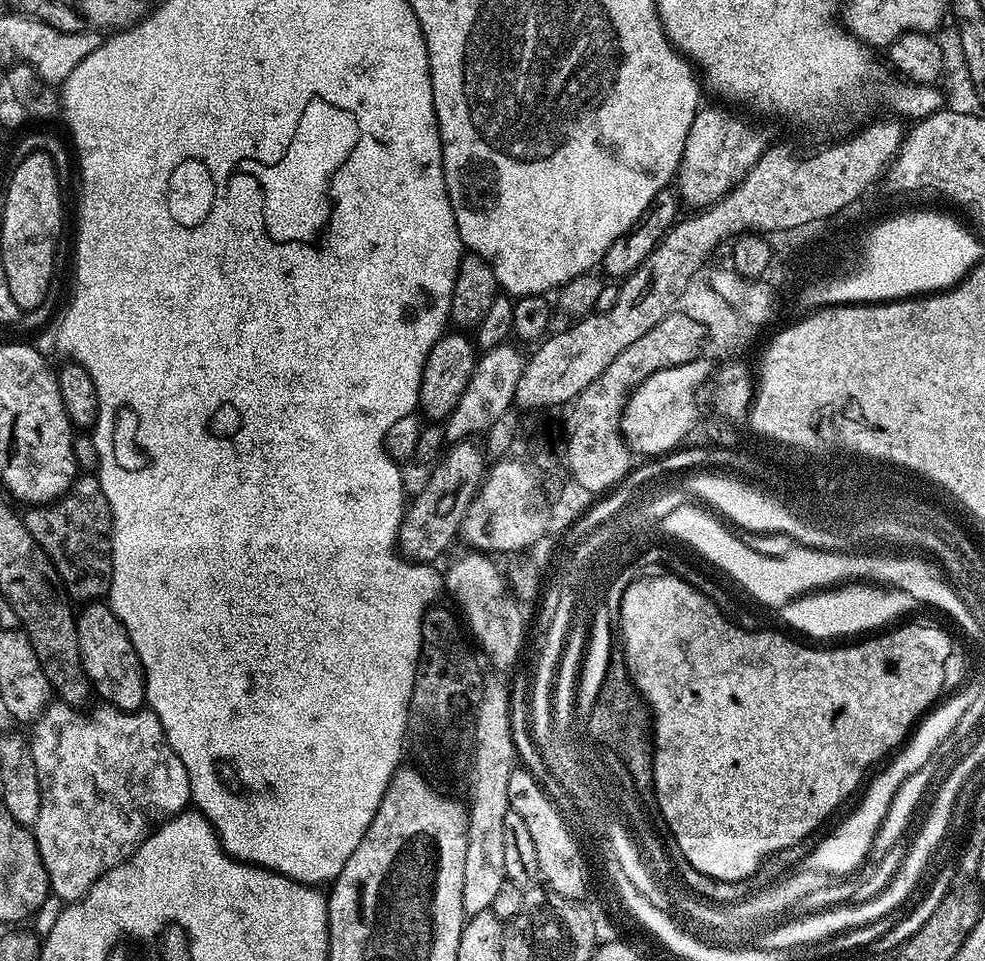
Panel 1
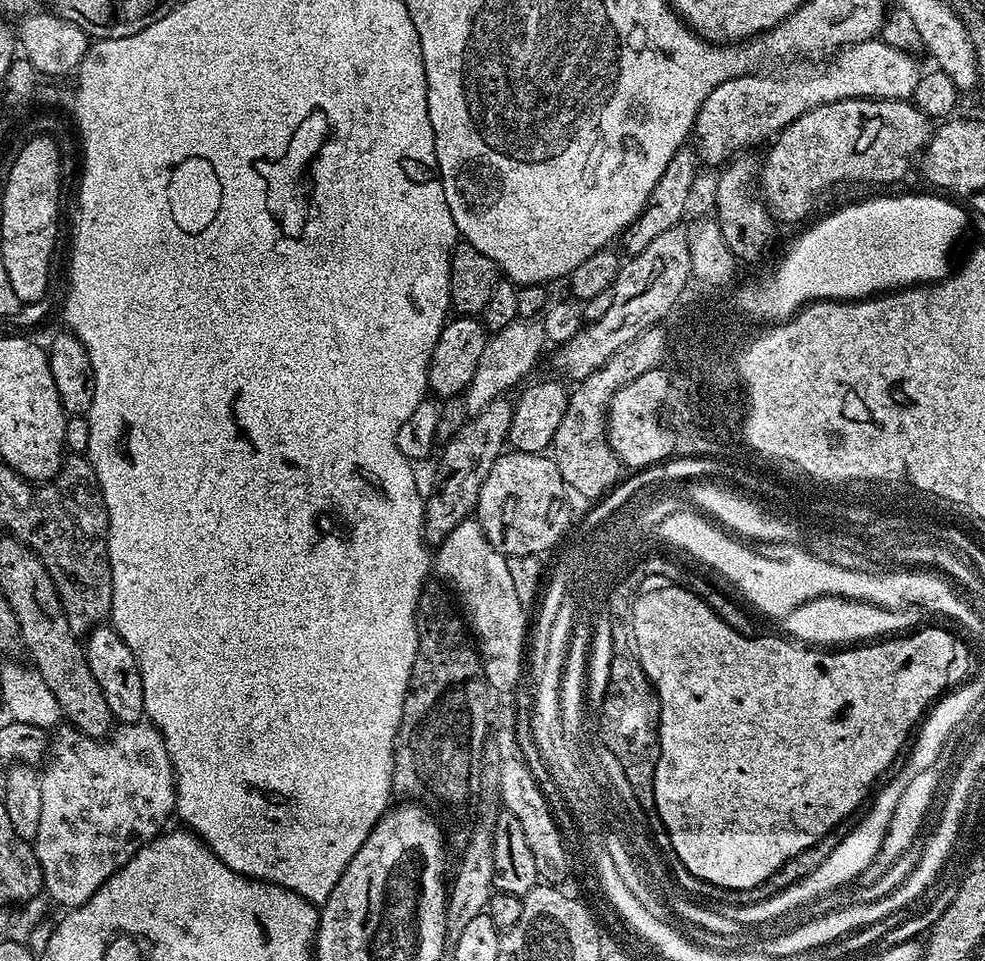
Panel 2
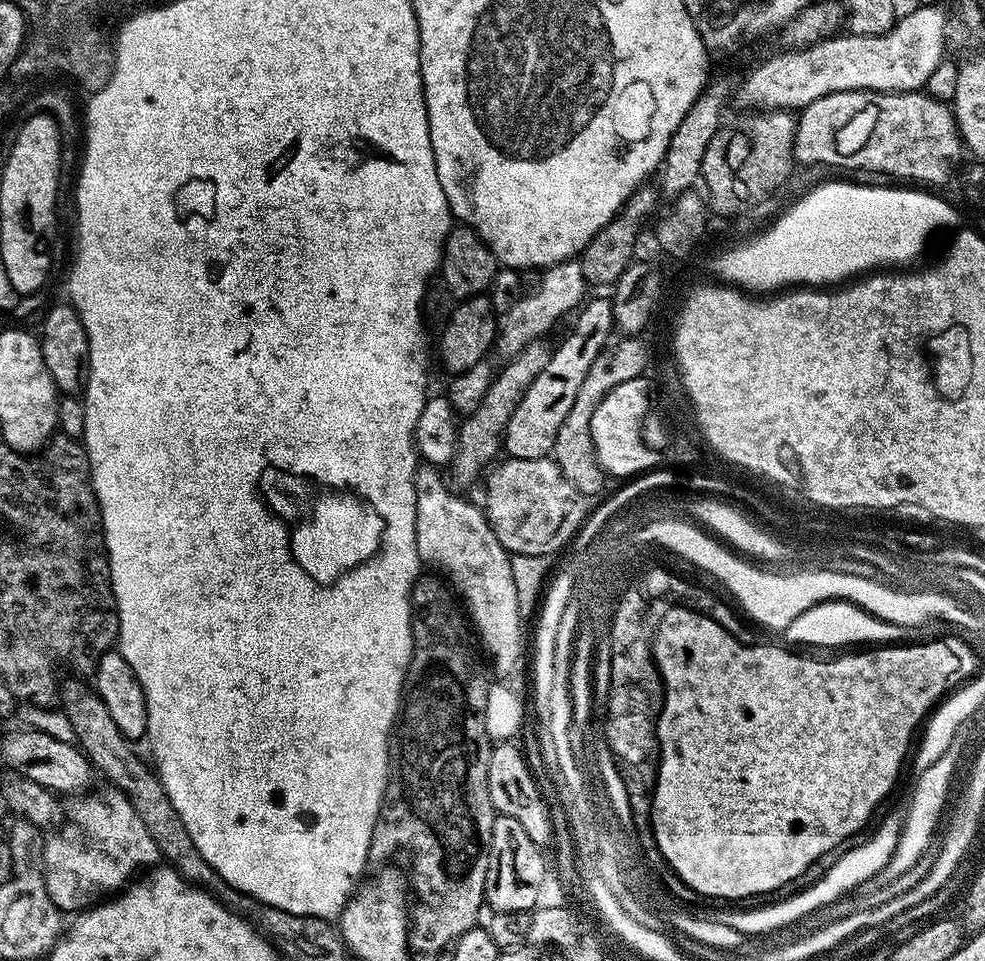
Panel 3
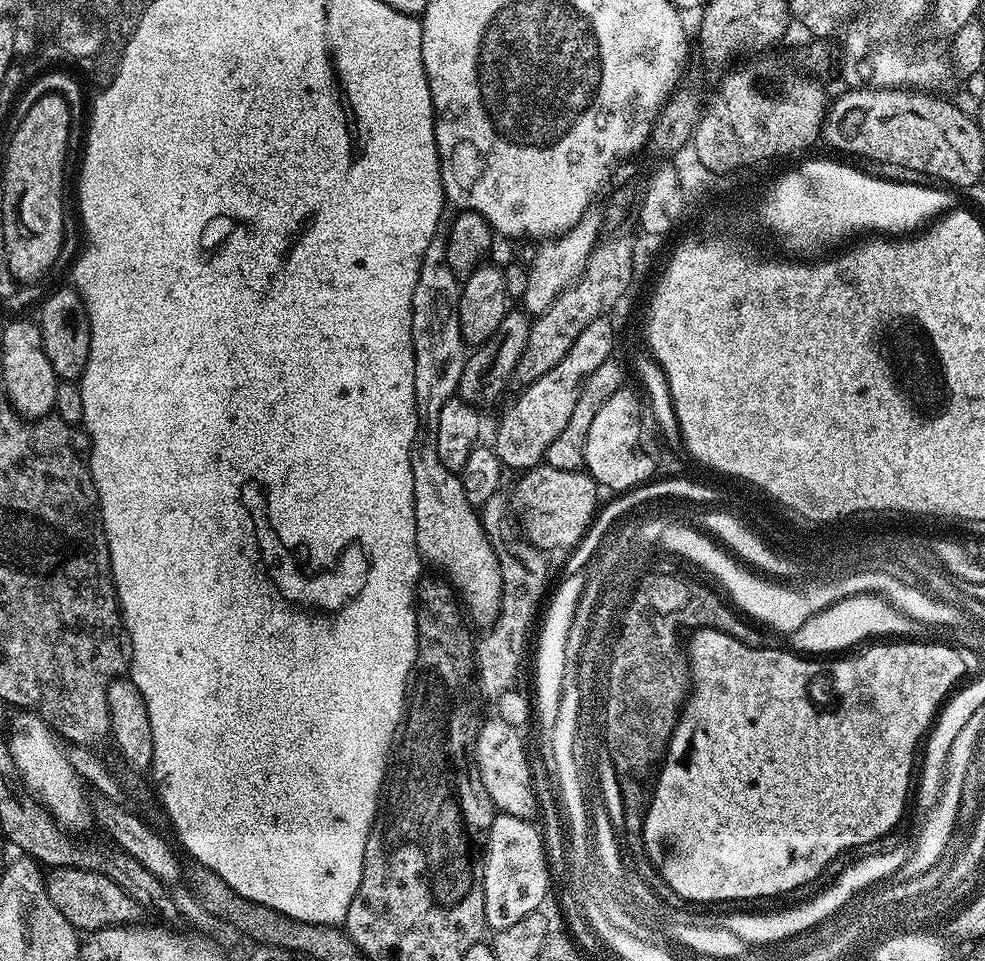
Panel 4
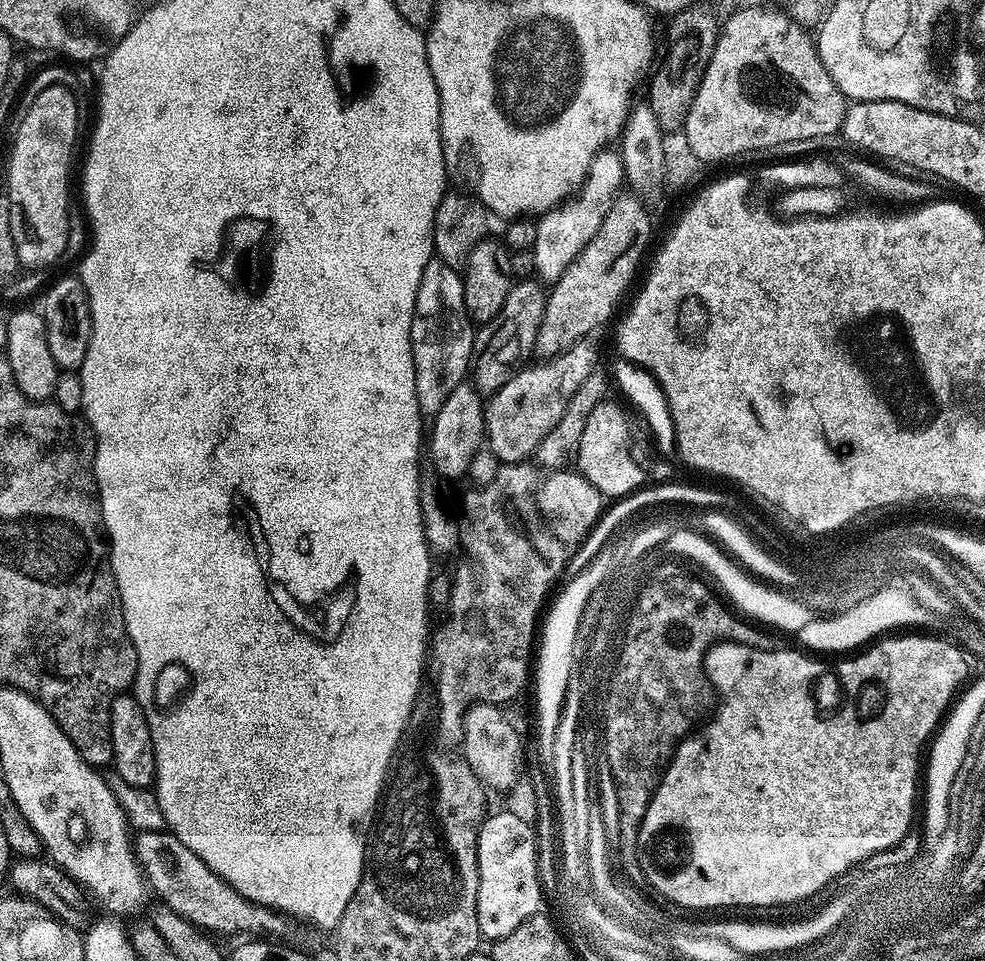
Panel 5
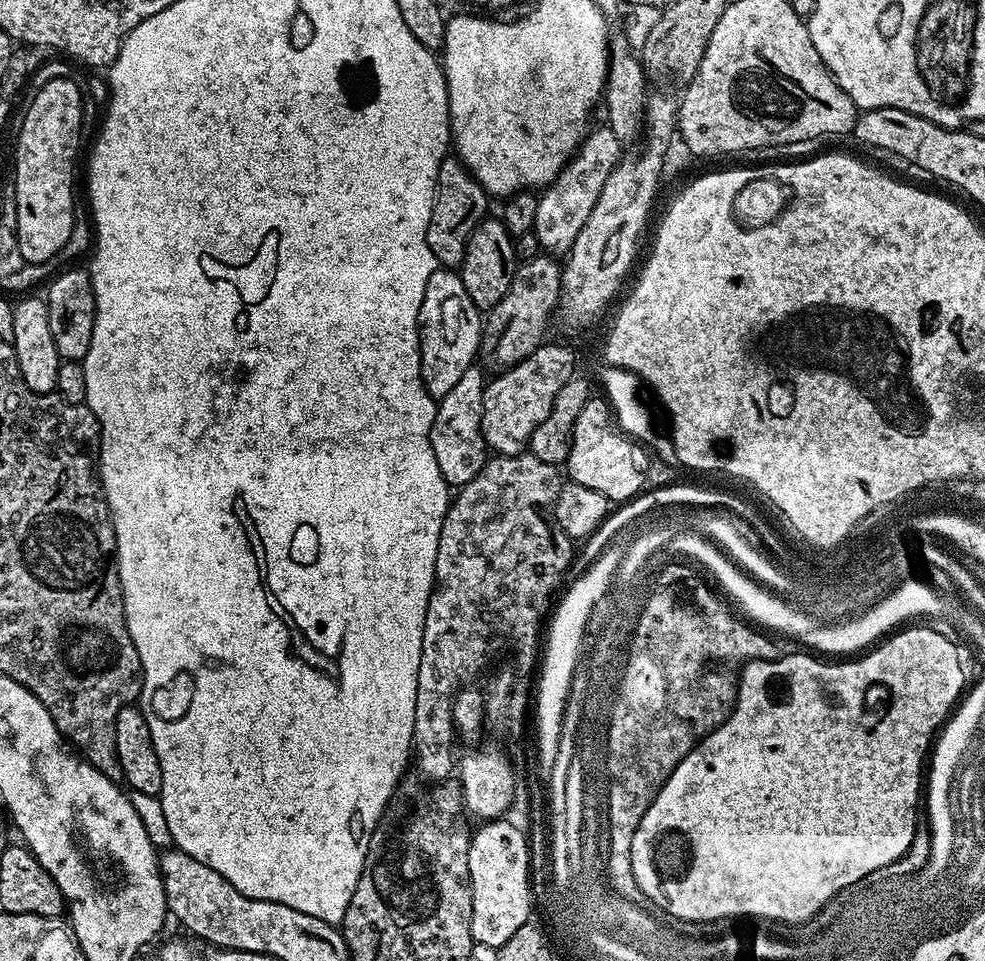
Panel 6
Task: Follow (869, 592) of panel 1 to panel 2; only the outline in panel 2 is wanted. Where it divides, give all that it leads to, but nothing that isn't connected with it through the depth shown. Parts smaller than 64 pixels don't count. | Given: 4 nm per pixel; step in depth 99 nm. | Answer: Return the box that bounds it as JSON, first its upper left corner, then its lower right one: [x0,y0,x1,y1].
[783,596,932,646]

